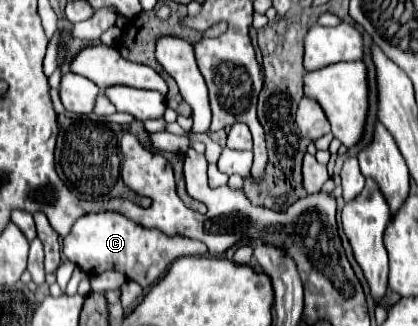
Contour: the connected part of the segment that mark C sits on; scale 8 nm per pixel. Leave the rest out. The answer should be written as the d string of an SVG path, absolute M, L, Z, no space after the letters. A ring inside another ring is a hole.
M88 213L80 217L72 231L62 239L64 257L76 263L88 275L114 269L144 289L156 285L176 259L186 255L204 255L206 251L208 249L200 241L192 241L180 235L166 235L158 229L146 229L120 213Z

